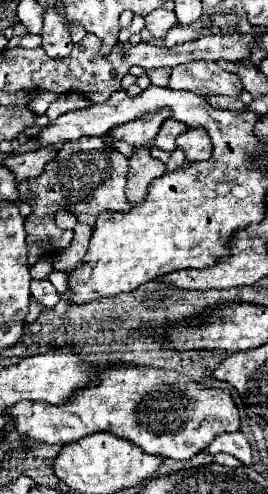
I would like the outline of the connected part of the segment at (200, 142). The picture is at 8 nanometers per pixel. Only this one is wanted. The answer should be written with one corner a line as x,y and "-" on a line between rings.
200,127
196,129
188,129
186,133
182,133
176,139
178,147
186,153
188,161
204,161
212,155
212,141
210,135

